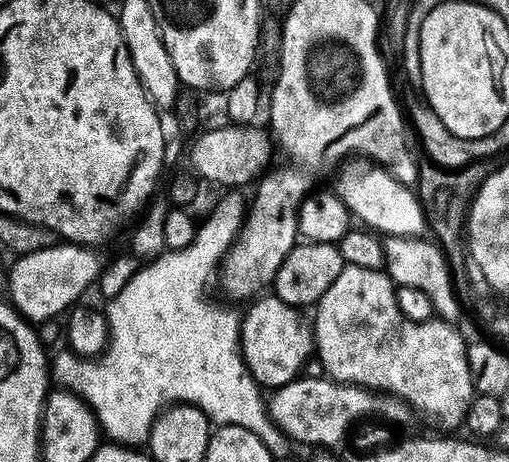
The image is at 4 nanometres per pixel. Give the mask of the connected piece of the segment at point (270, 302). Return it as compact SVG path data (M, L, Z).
M273 294L259 295L250 306L246 316L244 312L240 320L242 358L246 362L246 369L266 390L279 388L298 379L315 351L311 325L302 321L303 313L299 309L285 304Z

